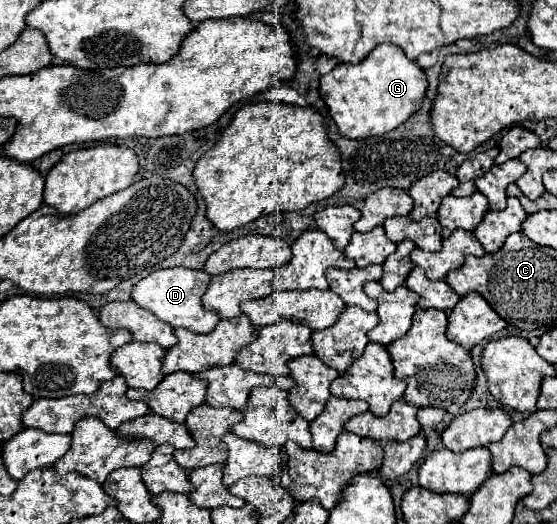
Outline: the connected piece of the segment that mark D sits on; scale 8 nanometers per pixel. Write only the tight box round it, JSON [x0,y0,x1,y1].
[132,267,220,333]

